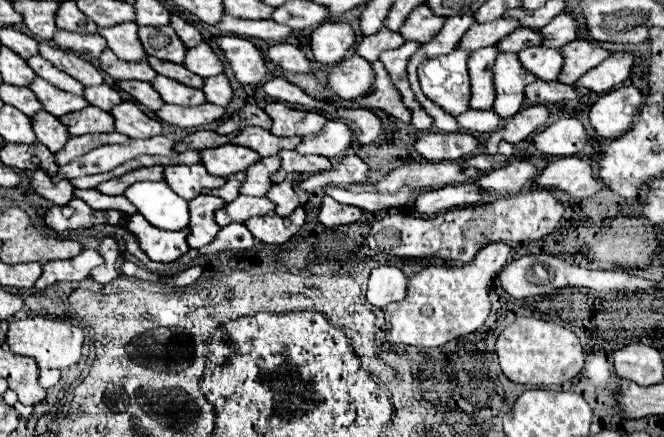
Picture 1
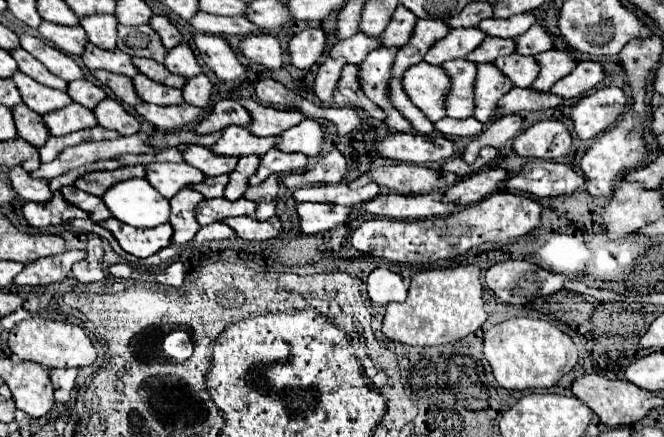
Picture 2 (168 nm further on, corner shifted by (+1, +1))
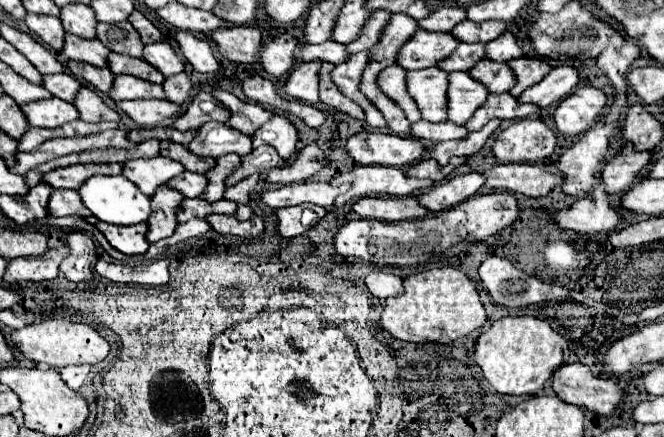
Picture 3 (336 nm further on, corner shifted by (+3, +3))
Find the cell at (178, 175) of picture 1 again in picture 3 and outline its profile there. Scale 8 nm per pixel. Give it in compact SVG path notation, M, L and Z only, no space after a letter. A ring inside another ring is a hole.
M149 157L149 159L133 159L123 163L123 177L129 177L129 181L141 189L141 193L151 195L157 187L161 187L171 177L183 173L183 165L177 161L171 161L169 157Z

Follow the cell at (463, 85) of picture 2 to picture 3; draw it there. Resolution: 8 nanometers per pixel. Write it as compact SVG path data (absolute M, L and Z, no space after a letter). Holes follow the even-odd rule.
M439 67L407 71L407 93L419 105L423 121L447 119L447 73Z

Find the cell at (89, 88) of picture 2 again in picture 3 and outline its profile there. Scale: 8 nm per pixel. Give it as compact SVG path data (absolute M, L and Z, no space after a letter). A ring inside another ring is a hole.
M57 73L57 75L45 75L43 83L41 83L47 91L51 91L53 97L59 97L63 101L73 101L73 97L77 95L81 83L69 75L69 73Z

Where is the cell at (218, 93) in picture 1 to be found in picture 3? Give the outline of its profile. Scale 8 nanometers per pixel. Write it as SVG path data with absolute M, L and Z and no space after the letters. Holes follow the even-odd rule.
M179 73L179 75L171 75L171 77L165 77L163 81L163 91L165 91L165 97L167 101L173 101L173 103L185 103L187 95L189 95L189 89L191 89L191 81L185 73Z

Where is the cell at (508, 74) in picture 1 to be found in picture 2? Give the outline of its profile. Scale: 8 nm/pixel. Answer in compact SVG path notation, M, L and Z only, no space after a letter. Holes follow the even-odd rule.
M481 63L477 67L475 81L475 119L489 123L497 117L497 101L513 89L513 83L501 75L501 69L495 63Z

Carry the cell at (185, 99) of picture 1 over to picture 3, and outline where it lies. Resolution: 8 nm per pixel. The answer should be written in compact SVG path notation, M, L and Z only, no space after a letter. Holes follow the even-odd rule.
M115 75L115 85L111 87L111 93L107 93L113 101L123 99L163 99L165 93L161 85L137 79L133 75Z

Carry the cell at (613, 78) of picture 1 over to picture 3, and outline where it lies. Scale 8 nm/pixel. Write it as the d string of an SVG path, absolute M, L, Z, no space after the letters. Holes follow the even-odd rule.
M561 65L551 69L551 73L543 77L543 81L539 81L537 85L533 85L531 89L525 89L517 97L517 101L533 103L537 107L549 107L551 103L569 95L571 89L577 85L577 81L579 81L577 69L571 65Z

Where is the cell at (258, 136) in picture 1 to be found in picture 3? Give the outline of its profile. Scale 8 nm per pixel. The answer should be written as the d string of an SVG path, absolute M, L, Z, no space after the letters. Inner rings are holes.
M207 123L201 125L197 137L187 145L187 149L199 157L221 157L227 153L247 155L251 153L251 137L231 129L227 123Z

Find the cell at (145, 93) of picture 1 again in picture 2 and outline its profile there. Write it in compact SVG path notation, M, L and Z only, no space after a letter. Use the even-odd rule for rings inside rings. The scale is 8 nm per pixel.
M93 71L93 75L97 77L97 81L107 85L121 101L125 101L133 107L137 107L137 103L143 103L143 99L137 95L137 91L133 91L133 79L129 79L125 75L115 75L109 71Z

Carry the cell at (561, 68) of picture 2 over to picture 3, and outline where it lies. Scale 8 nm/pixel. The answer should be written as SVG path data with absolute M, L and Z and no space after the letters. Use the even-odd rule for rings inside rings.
M529 57L513 59L507 65L511 67L511 71L517 77L515 87L509 91L513 97L519 97L527 87L539 83L551 71L551 67L543 59L529 59Z

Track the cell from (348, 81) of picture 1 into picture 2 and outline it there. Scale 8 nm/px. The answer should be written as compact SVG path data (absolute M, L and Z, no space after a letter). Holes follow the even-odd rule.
M325 57L319 65L319 71L317 71L317 77L315 77L315 85L313 85L313 91L315 95L323 101L323 103L333 103L333 91L337 87L337 79L341 79L341 67L345 67L345 59L337 57Z

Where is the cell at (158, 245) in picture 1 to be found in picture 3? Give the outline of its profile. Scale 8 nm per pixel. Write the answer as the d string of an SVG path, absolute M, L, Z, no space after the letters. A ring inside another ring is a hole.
M93 215L85 219L87 223L95 225L103 235L105 239L109 241L109 245L125 255L139 255L139 253L145 253L149 243L145 239L145 233L147 233L147 223L139 223L139 225L129 225L129 227L119 227L119 225L109 225L109 223L103 223L99 219L95 219Z

